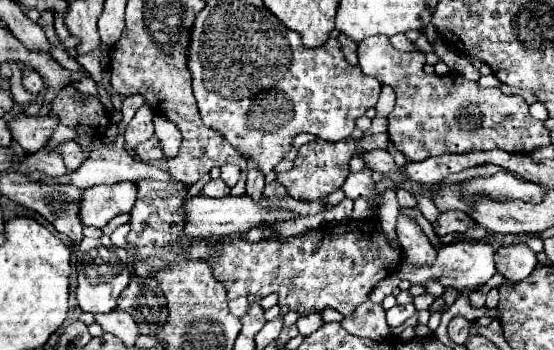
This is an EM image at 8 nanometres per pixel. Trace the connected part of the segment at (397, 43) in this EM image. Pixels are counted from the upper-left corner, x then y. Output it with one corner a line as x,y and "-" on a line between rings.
395,34
395,36
389,38
389,42
391,42
391,46
395,46
397,50
403,50
403,52
413,52
413,50
415,50
413,42
409,42
409,40
405,38
405,34

